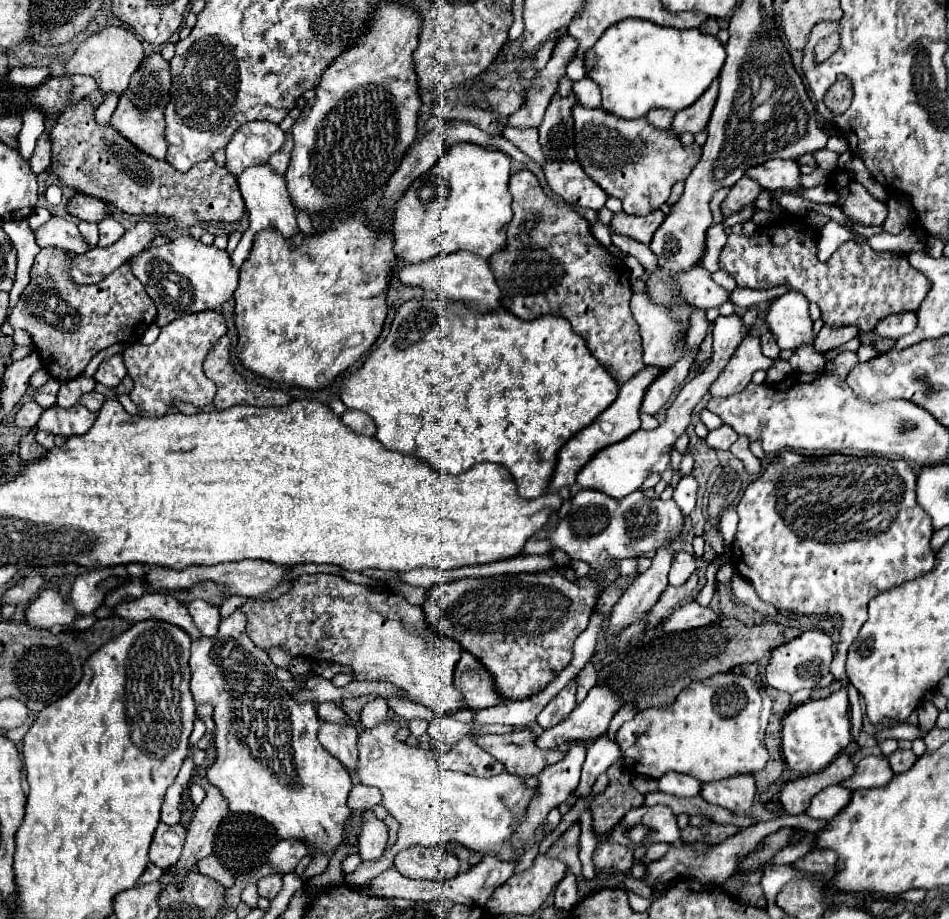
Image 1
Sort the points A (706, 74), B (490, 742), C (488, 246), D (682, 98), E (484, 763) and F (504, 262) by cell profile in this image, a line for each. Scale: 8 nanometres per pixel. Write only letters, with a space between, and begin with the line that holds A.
A D
B
C
E
F

